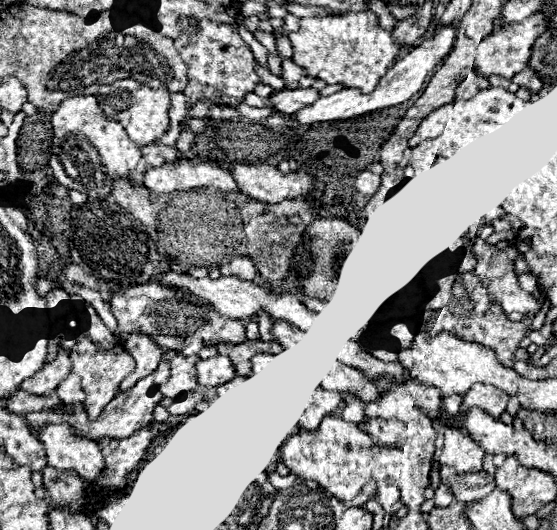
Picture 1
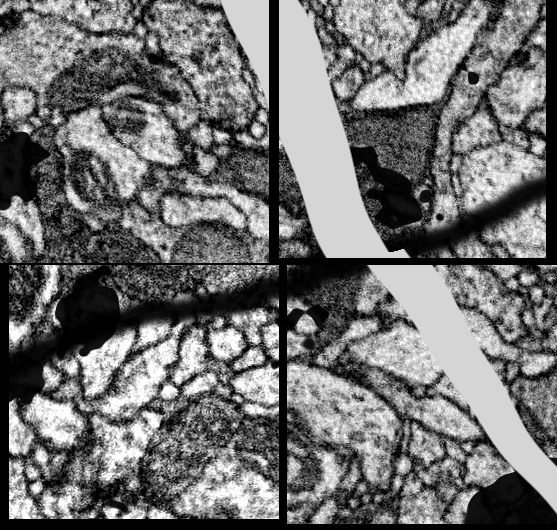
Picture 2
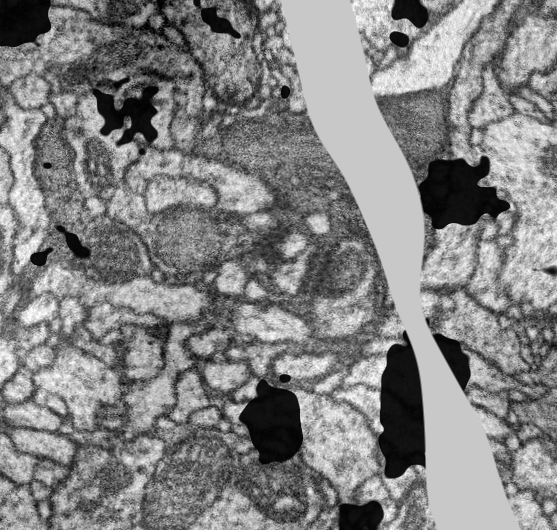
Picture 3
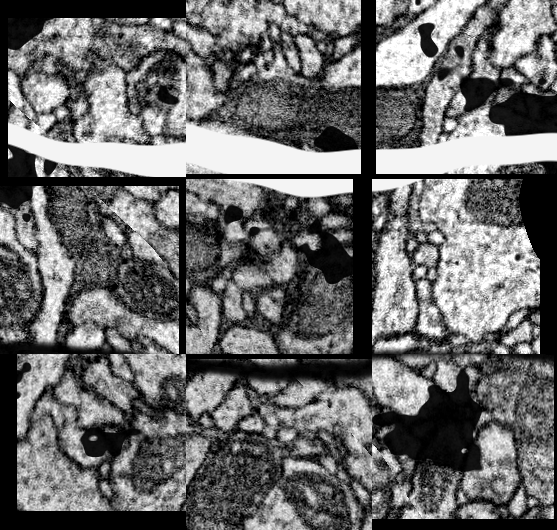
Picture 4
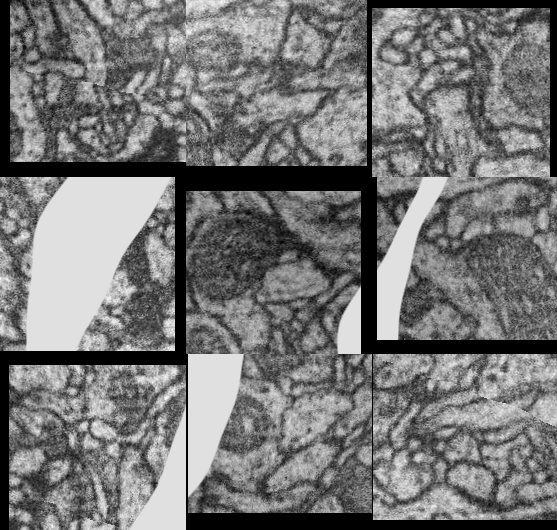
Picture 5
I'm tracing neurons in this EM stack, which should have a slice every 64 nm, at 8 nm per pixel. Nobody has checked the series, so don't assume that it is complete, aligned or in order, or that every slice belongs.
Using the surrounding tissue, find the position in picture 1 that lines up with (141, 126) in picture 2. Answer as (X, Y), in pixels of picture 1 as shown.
(130, 103)

